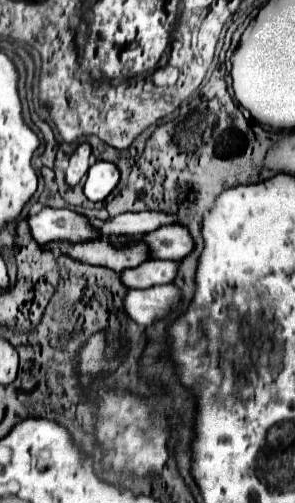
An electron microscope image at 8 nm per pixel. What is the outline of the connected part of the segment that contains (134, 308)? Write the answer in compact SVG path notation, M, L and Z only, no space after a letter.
M173 284L167 286L151 286L139 290L127 290L123 298L123 308L141 326L153 324L157 318L163 318L169 308L179 300L179 292Z

